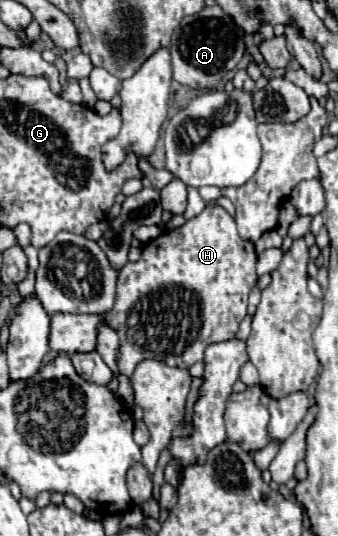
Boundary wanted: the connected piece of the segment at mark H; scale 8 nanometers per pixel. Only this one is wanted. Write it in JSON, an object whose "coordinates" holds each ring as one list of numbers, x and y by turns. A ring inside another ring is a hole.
{"coordinates":[[219,205,205,207,185,225,149,241,141,251,141,259,127,263,117,279,117,307,111,311,111,327,121,339,119,373,131,379,135,367,145,359,189,369,197,361,203,361,203,353,209,345,233,339,239,323,247,315,247,295,257,283,255,261,257,253,253,243,239,237,235,219]]}

